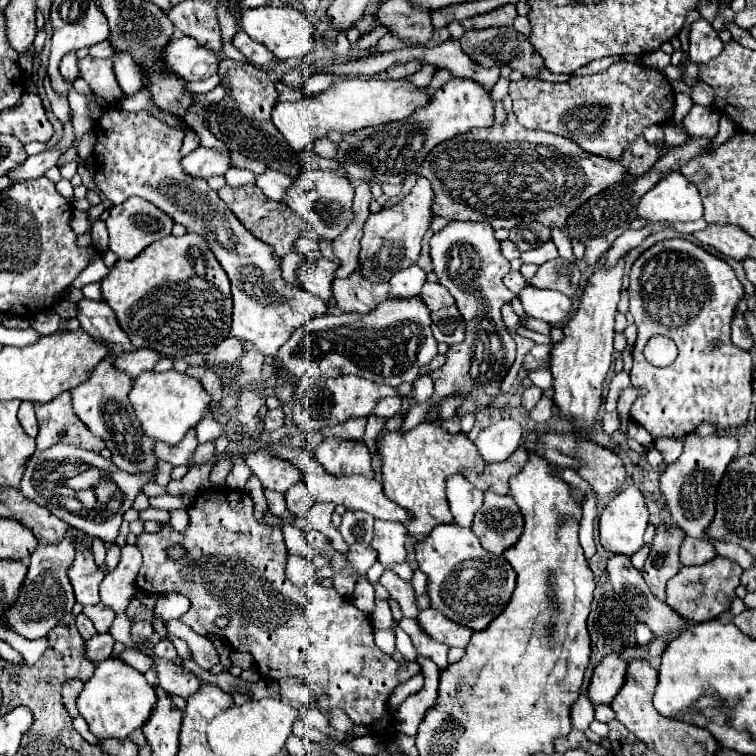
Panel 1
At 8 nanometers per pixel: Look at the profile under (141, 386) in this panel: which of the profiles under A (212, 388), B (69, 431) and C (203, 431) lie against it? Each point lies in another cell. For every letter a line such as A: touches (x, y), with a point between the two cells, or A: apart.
A: touches (202, 387)
B: apart
C: touches (200, 419)

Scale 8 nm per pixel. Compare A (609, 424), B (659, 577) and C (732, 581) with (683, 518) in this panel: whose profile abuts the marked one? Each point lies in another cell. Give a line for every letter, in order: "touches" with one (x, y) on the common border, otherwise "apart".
A: apart
B: touches (679, 528)
C: touches (732, 560)

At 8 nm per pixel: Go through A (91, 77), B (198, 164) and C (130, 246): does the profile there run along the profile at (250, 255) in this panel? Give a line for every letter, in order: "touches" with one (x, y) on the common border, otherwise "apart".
A: touches (104, 98)
B: touches (188, 173)
C: touches (148, 202)

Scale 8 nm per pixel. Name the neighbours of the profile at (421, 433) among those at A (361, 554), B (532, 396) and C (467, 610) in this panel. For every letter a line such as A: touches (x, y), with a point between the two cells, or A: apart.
A: apart
B: apart
C: touches (434, 527)

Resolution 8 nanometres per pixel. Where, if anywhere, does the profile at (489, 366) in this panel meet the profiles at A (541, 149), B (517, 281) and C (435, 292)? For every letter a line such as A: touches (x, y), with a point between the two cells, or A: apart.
A: touches (474, 221)
B: touches (507, 286)
C: touches (449, 291)

